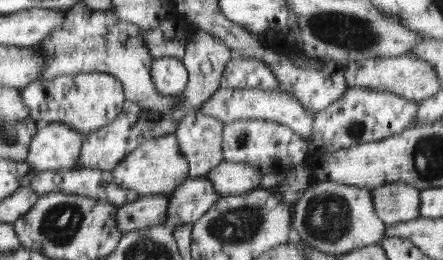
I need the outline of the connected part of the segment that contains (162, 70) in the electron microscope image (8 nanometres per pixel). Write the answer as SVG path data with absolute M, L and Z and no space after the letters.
M179 58L155 59L150 73L155 88L165 96L180 95L188 83L188 70Z

